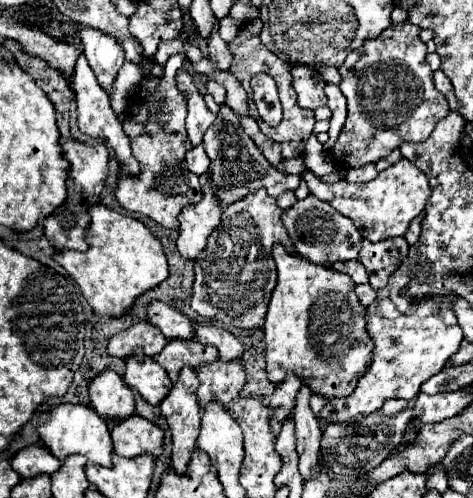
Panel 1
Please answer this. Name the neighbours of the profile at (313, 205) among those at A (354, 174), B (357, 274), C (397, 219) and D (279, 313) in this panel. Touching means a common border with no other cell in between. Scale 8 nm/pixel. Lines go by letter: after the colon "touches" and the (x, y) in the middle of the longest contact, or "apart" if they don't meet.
A: apart
B: touches (343, 260)
C: touches (338, 211)
D: touches (309, 260)

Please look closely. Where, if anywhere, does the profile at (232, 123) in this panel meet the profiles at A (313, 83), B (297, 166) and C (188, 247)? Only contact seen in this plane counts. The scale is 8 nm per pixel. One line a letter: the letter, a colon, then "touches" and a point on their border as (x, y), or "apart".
A: apart
B: touches (293, 174)
C: touches (215, 191)

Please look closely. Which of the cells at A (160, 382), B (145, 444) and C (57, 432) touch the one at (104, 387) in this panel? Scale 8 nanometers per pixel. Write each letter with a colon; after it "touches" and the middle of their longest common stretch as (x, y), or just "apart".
A: touches (129, 386)
B: touches (122, 420)
C: touches (99, 415)

